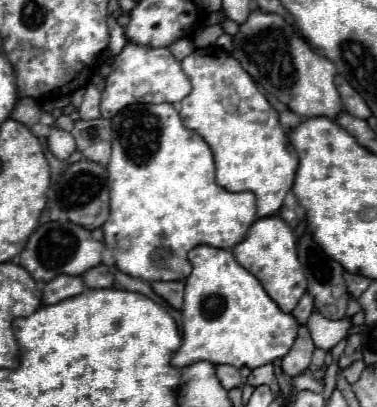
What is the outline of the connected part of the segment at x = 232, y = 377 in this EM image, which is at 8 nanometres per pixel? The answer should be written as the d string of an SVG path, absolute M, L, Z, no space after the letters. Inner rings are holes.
M220 364L216 366L216 376L220 380L220 384L226 388L226 390L232 390L236 386L242 386L242 378L240 378L240 372L228 364Z

